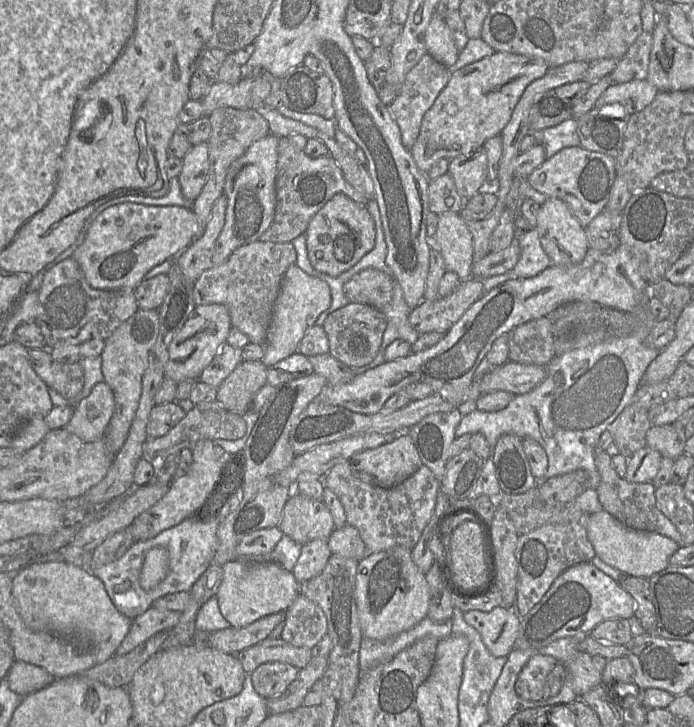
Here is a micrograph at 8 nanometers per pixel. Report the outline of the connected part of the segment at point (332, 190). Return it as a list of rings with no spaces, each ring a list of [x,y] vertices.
[[[288,137],[279,138],[277,152],[275,213],[270,227],[260,236],[261,241],[292,242],[305,234],[311,218],[336,193],[345,194],[357,203],[367,204],[367,199],[345,180],[341,168],[331,155],[311,158],[295,147]]]

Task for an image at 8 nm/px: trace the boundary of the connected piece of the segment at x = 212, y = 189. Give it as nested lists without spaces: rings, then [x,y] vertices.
[[[222,107],[209,115],[212,131],[207,142],[209,149],[209,171],[201,193],[192,203],[192,210],[197,217],[199,226],[196,238],[199,238],[209,220],[214,202],[223,194],[225,177],[231,163],[242,156],[255,141],[270,133],[266,119],[254,109]]]

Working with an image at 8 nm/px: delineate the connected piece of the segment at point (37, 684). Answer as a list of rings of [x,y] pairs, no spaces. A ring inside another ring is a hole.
[[[15,660],[5,678],[9,688],[21,696],[27,696],[53,683],[55,678],[43,668]]]

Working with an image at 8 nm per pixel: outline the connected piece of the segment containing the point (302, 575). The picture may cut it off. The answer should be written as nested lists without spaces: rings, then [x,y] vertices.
[[[315,539],[301,547],[301,553],[293,569],[299,583],[318,576],[331,555],[328,541]]]

